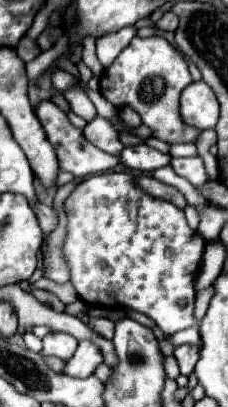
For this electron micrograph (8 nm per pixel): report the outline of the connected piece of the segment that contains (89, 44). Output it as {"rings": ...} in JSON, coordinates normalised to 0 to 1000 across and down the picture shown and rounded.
{"rings":[[[399,88],[377,91],[360,108],[360,152],[399,170],[408,187],[443,187],[456,170],[421,138],[417,96]]]}

